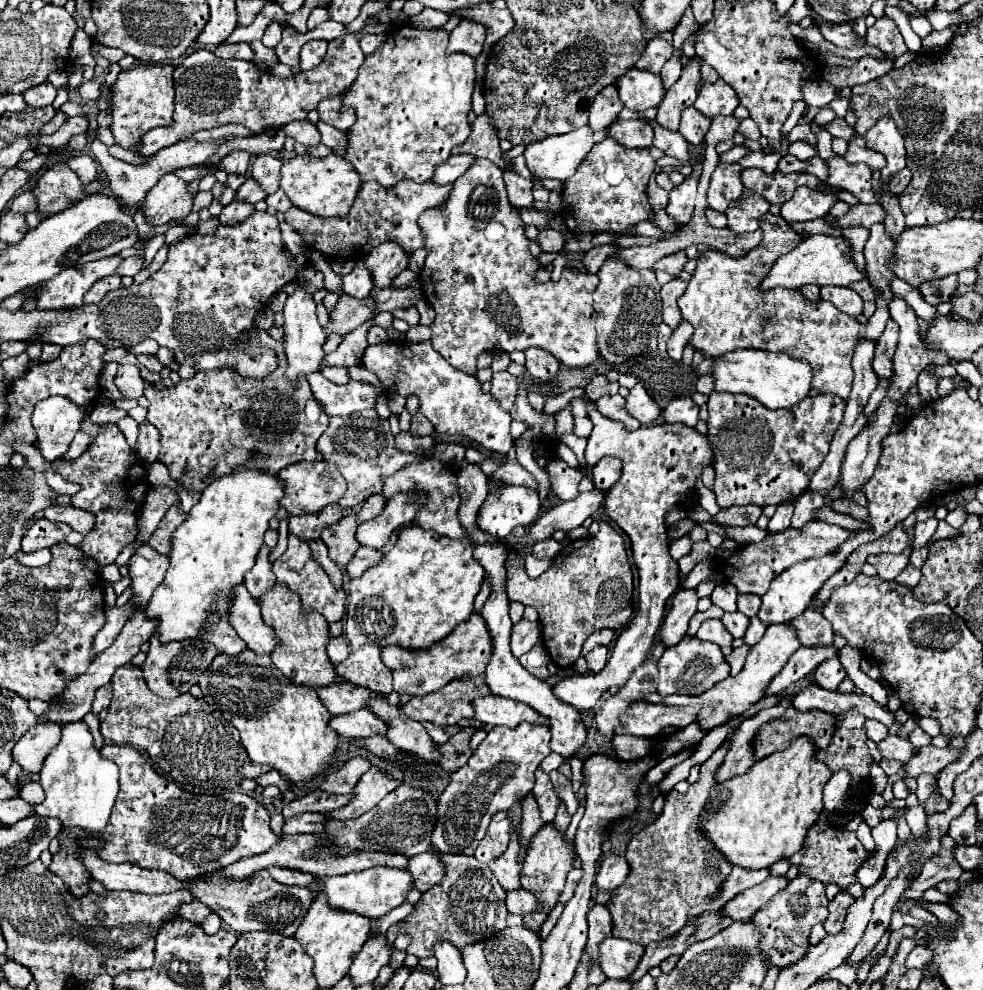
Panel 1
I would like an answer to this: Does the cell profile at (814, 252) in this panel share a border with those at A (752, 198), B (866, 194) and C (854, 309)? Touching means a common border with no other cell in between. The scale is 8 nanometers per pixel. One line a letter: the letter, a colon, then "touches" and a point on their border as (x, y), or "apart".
A: apart
B: apart
C: touches (834, 285)

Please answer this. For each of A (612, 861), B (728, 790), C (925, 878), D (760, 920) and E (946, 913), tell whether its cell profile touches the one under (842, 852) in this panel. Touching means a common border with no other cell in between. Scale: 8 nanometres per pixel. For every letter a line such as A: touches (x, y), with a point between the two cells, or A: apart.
A: apart
B: touches (806, 834)
C: apart
D: touches (813, 879)
E: apart

